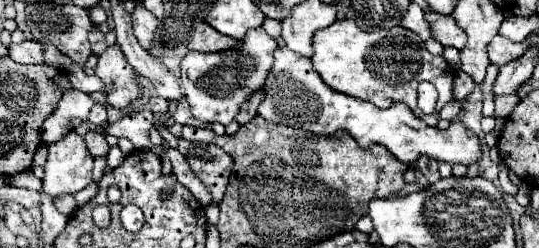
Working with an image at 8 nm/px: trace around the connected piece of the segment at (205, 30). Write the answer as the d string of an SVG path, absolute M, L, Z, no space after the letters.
M202 21L196 27L196 33L188 45L190 51L202 51L202 53L212 53L212 51L224 51L230 47L236 47L238 43L230 37L224 37L222 33L214 31L214 27L210 27L206 21Z

